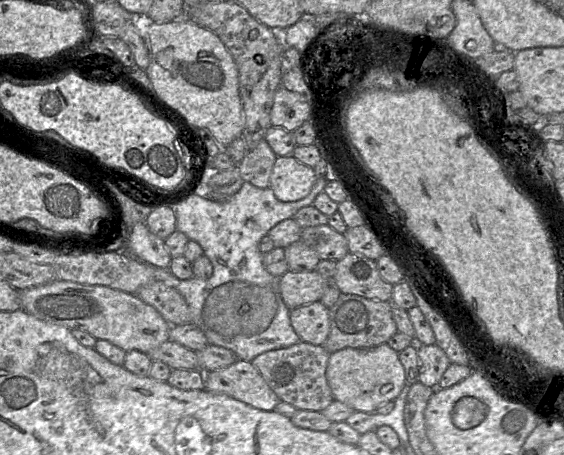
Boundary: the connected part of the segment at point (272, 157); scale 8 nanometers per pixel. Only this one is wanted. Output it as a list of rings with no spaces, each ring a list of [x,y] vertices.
[[[262,139],[238,164],[241,178],[258,188],[269,187],[270,175],[277,156]]]

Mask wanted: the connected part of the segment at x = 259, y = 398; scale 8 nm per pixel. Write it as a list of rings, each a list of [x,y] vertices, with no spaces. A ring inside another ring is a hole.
[[[237,360],[226,368],[203,373],[205,374],[205,390],[224,394],[255,409],[274,411],[278,402],[281,401],[251,362]]]

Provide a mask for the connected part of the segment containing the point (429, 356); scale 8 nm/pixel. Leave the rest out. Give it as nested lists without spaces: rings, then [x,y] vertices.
[[[436,344],[418,345],[419,382],[431,388],[439,388],[439,382],[450,365],[445,352]]]

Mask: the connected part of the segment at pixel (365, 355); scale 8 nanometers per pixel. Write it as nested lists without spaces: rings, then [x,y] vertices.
[[[387,343],[372,348],[343,348],[331,353],[326,378],[335,400],[365,413],[373,413],[382,404],[394,401],[406,384],[398,352]]]

